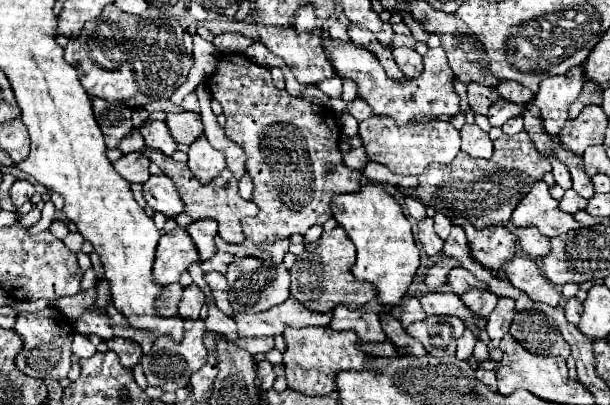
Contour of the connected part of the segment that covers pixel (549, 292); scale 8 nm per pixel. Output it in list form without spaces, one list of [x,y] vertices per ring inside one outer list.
[[[514,257],[504,265],[504,273],[506,279],[522,293],[526,293],[534,303],[546,303],[552,307],[560,305],[560,291],[548,283],[534,259]]]

